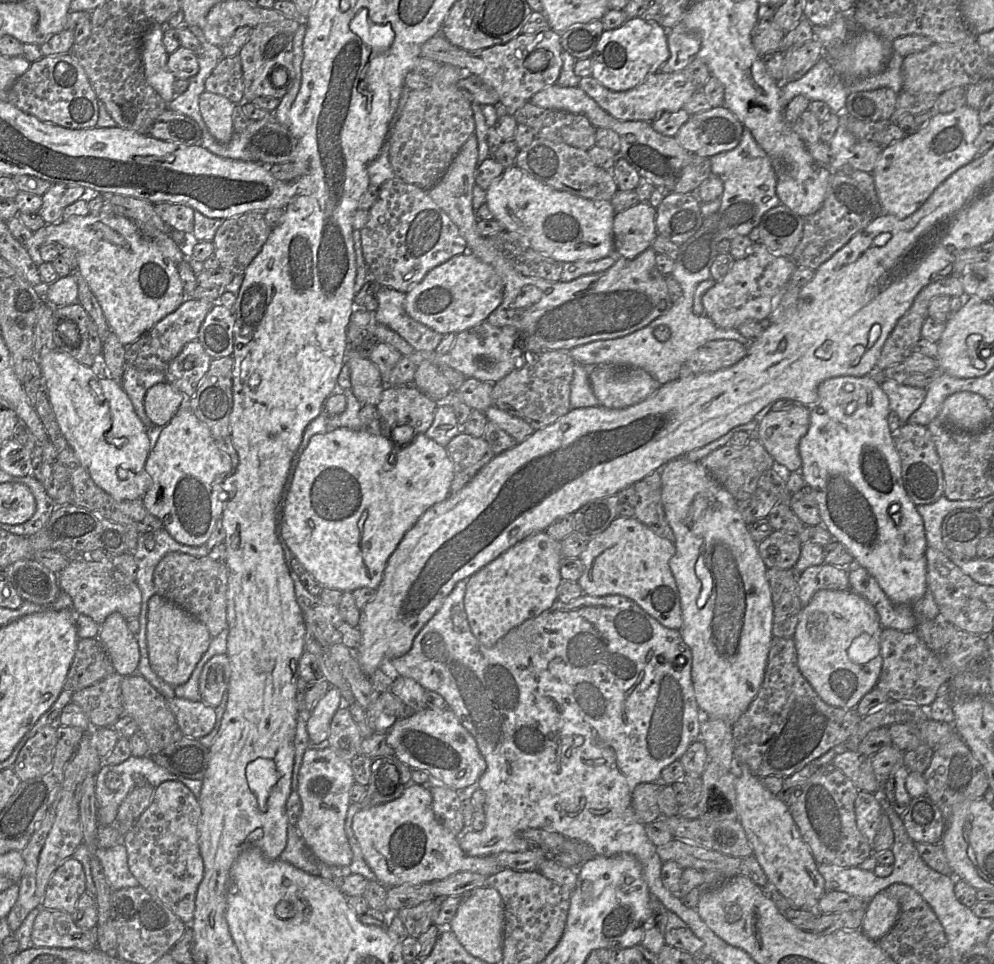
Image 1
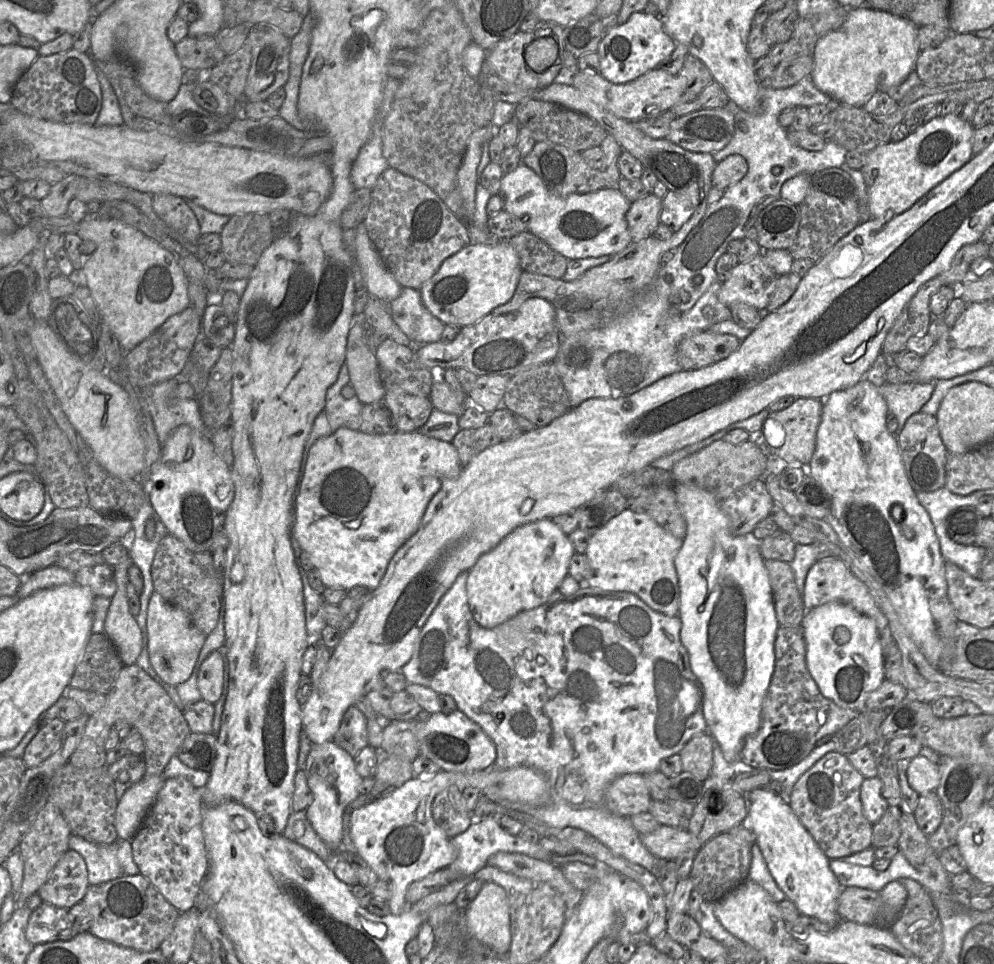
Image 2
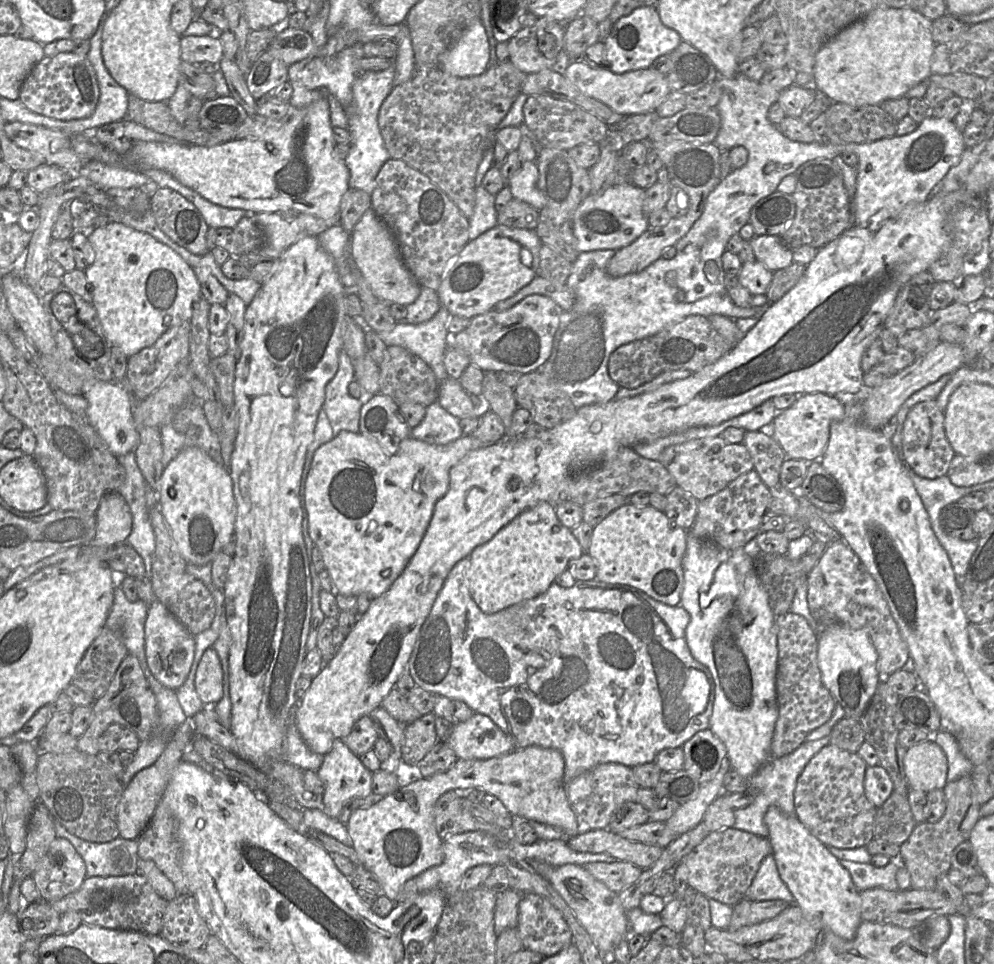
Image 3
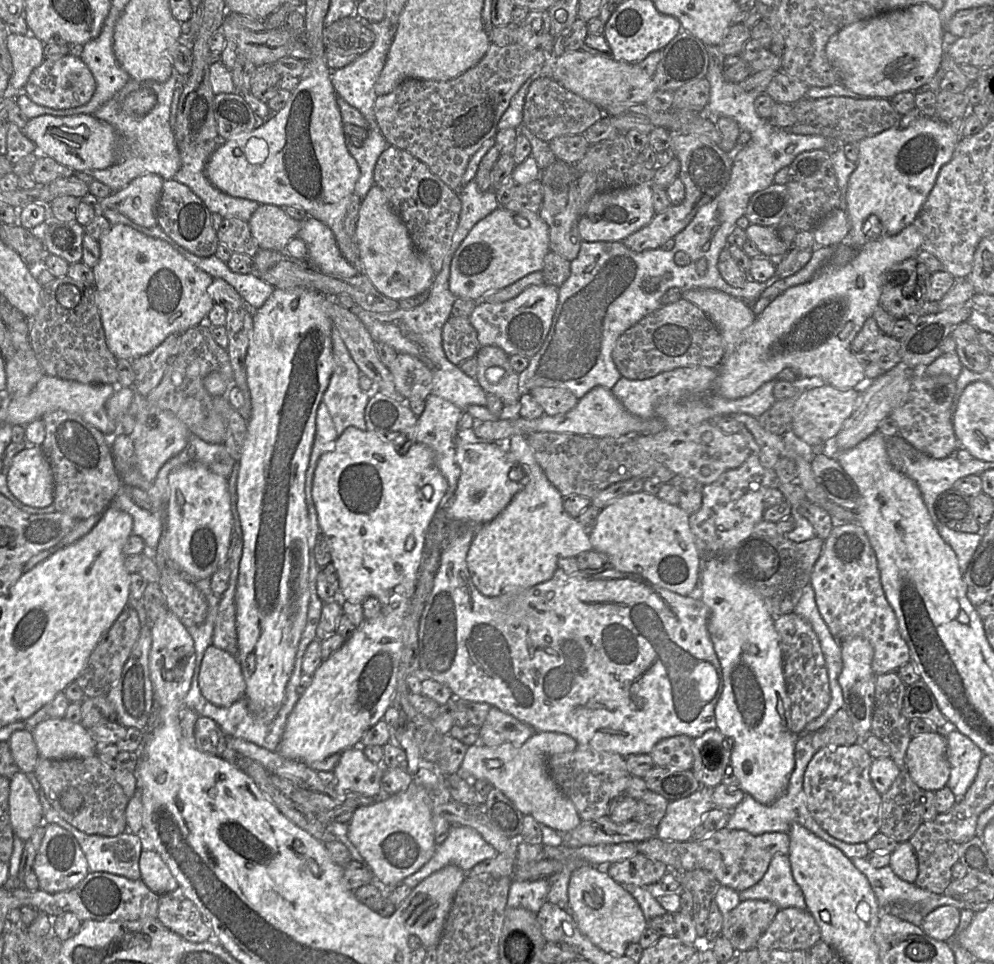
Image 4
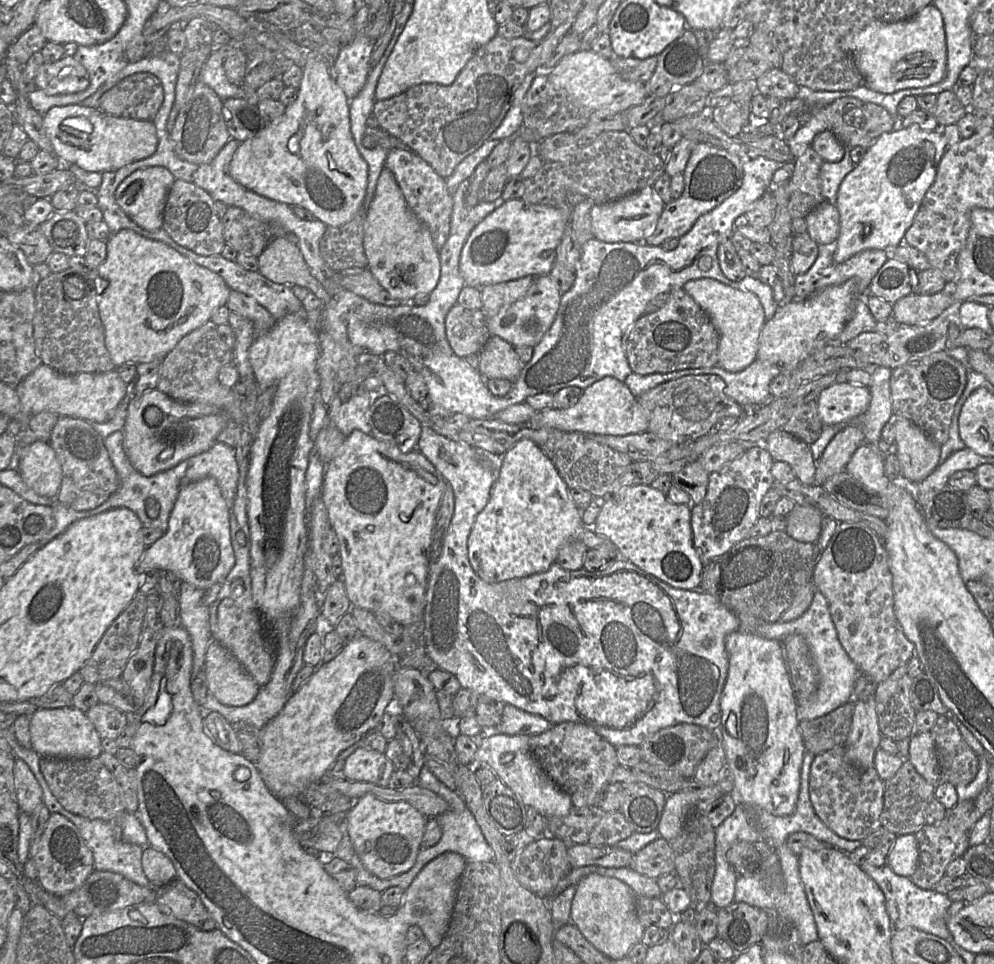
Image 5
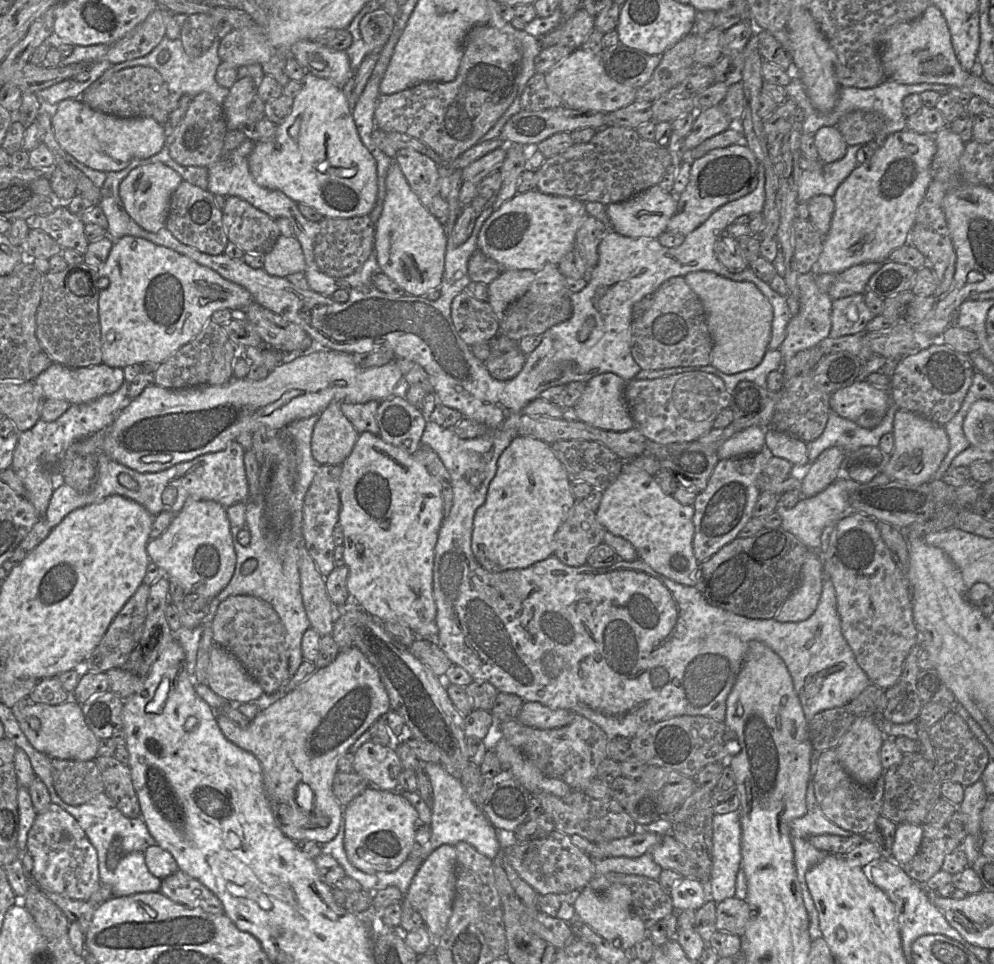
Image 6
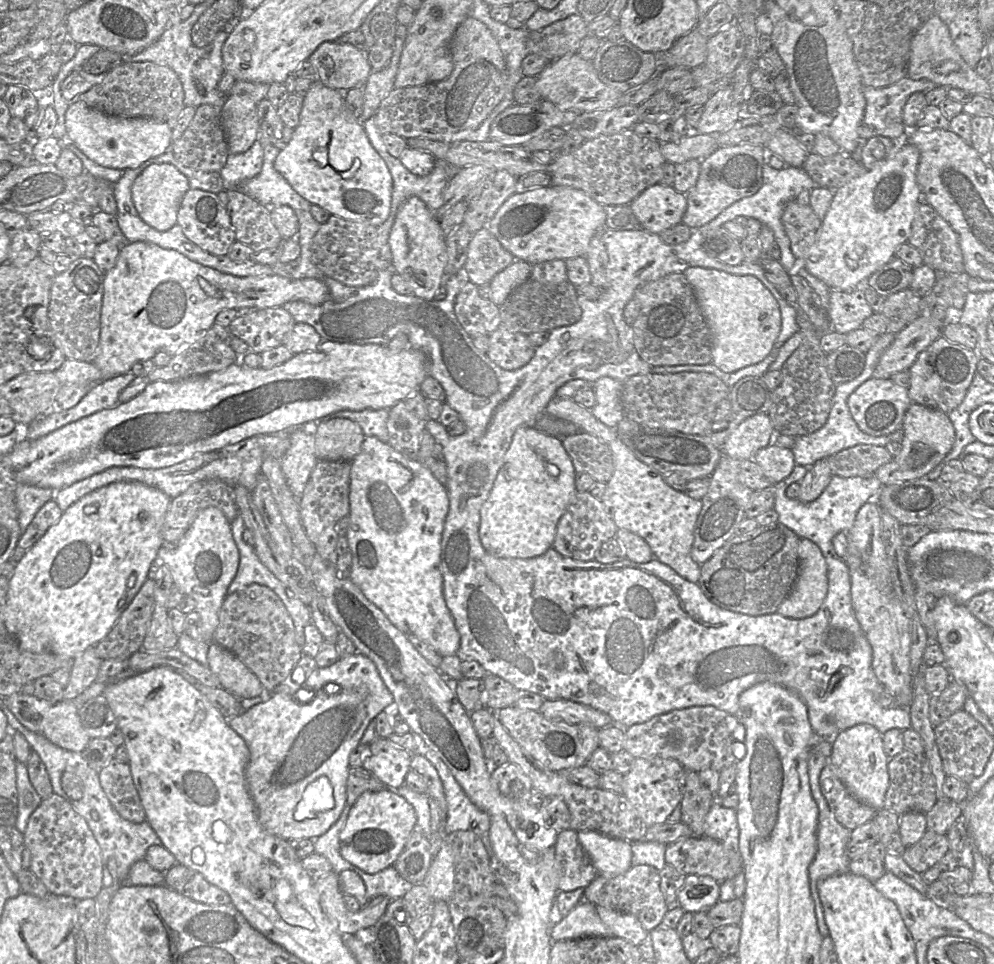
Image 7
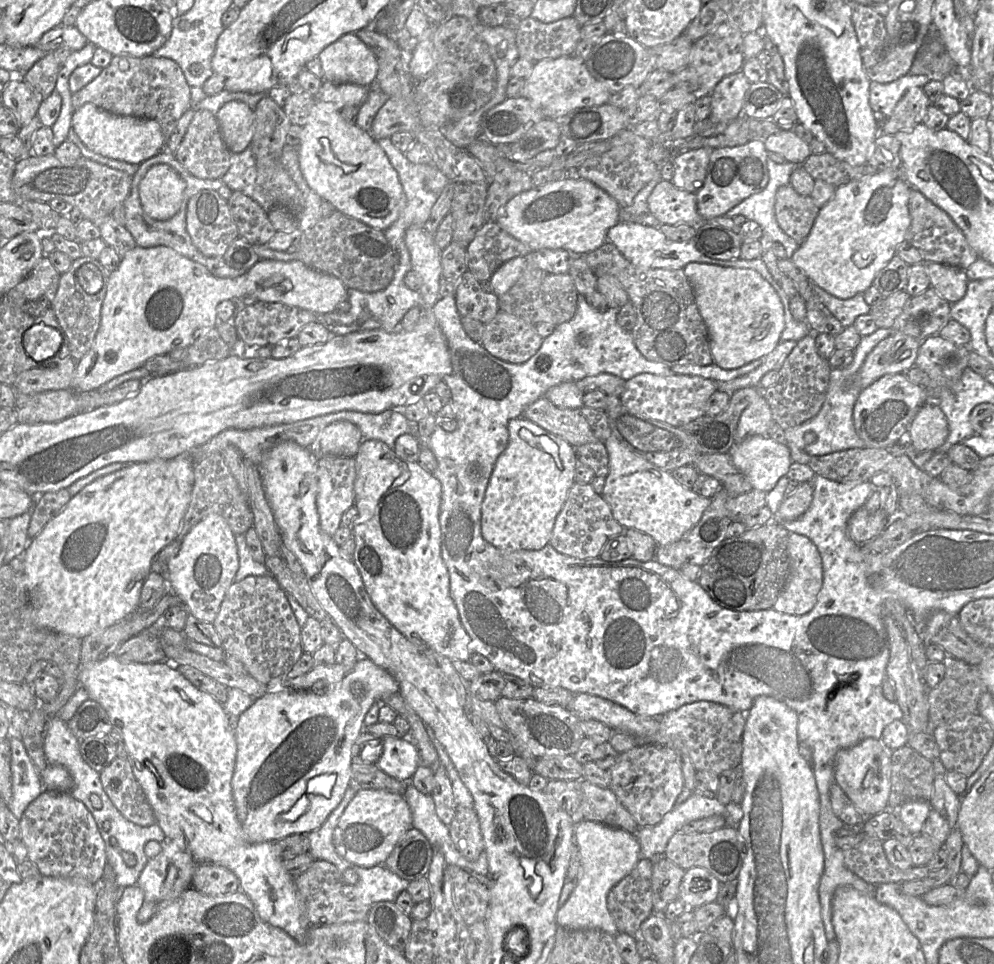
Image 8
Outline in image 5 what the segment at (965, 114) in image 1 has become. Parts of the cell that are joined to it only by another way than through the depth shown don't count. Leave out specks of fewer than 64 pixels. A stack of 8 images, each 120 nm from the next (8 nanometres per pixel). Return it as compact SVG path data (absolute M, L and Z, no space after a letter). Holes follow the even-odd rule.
M895 124L892 131L883 133L867 148L863 159L845 176L838 190L836 207L840 215L840 232L833 255L836 263L842 263L863 250L891 250L904 244L905 232L912 225L927 190L933 184L946 150L947 140L941 129L925 131L917 124L909 128Z

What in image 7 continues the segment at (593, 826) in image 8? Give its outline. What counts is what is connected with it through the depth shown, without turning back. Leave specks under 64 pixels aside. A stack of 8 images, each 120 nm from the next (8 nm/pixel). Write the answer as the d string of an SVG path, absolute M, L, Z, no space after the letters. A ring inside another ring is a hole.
M589 830L578 831L577 839L598 875L615 877L632 866L631 845L625 840L611 838ZM582 900L560 922L552 925L550 936L552 942L557 942L592 936L606 938L613 935L599 917L596 906Z

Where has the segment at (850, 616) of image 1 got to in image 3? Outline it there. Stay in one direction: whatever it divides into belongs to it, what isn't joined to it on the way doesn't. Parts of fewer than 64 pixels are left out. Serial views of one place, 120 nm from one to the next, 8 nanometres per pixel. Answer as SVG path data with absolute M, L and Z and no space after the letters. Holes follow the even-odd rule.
M833 623L820 628L817 644L817 662L823 685L844 709L845 717L860 719L880 682L876 667L878 654L867 631Z

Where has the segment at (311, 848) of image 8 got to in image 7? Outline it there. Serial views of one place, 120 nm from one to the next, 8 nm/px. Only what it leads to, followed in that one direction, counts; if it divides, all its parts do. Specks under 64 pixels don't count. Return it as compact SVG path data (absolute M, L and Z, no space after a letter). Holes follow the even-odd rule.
M351 806L345 807L338 820L323 835L314 840L314 852L326 857L332 865L332 870L339 874L351 868L350 863L340 854L339 834L345 826Z

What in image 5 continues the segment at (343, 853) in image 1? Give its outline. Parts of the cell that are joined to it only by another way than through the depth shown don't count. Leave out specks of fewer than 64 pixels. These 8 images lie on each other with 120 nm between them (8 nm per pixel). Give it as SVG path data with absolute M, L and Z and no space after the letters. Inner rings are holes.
M359 747L344 761L344 775L349 781L388 787L394 771L395 767L385 753L366 747Z

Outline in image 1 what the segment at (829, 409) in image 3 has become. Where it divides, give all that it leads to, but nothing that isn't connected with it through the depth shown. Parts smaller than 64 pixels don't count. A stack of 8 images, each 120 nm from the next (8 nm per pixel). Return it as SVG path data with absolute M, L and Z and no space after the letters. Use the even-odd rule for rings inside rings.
M800 403L782 411L770 411L754 432L774 461L790 472L801 470L799 443L809 428L810 412L811 406Z

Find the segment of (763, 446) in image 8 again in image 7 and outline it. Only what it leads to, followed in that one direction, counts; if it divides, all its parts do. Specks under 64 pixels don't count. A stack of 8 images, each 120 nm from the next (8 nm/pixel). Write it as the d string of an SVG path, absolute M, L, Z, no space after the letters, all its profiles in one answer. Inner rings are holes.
M773 443L759 449L752 459L773 484L777 484L788 477L796 465L791 449Z

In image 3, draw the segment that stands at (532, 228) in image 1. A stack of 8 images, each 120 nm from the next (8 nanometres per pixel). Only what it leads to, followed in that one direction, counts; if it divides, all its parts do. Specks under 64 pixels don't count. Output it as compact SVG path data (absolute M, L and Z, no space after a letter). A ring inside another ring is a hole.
M535 161L521 164L520 169L509 178L509 186L513 198L524 201L540 211L546 204L546 198L538 187L539 171ZM633 184L614 185L598 194L589 194L573 214L573 234L579 253L612 249L619 250L631 244L649 227L643 213L645 189Z

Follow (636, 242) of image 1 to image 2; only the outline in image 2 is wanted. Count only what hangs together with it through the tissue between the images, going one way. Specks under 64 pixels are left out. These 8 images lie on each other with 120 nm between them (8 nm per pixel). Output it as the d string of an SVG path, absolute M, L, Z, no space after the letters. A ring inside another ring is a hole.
M652 192L631 203L626 213L626 221L632 241L638 242L651 236L652 232L660 223L662 199Z

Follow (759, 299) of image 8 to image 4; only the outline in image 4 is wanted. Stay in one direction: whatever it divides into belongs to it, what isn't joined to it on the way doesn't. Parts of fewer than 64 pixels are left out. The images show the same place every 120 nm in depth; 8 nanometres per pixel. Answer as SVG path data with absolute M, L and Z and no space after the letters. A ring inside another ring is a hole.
M693 288L681 291L683 299L695 304L718 327L725 356L732 354L741 344L744 332L756 319L752 307L716 289Z

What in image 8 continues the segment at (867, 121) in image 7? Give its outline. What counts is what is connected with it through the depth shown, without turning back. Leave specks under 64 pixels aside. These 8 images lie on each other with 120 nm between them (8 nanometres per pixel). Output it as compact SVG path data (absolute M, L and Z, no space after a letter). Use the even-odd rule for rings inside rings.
M908 73L889 83L871 81L869 102L876 121L888 119L908 89L915 86L923 87L930 80L926 75Z

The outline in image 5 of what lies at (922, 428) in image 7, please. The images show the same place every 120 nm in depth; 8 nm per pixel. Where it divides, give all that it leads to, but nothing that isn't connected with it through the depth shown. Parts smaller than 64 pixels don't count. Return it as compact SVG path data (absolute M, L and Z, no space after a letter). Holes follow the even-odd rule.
M894 416L894 428L894 454L901 476L911 482L924 480L939 465L941 445L904 417Z

